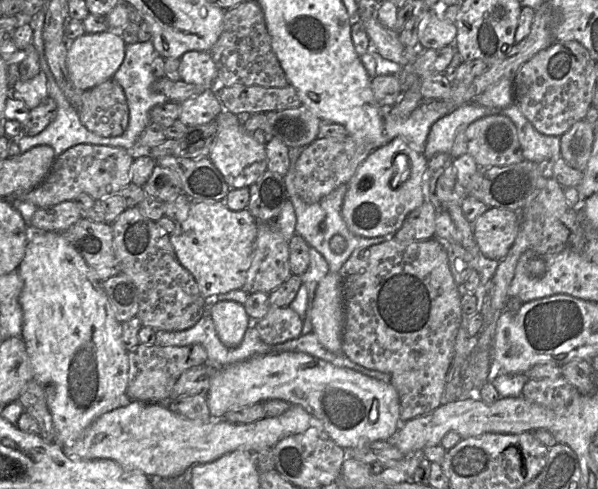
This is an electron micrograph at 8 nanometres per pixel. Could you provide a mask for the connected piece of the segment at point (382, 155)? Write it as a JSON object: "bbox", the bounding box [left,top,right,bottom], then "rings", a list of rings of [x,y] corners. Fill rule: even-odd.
{"bbox":[342,137,427,238],"rings":[[[396,137],[373,150],[348,182],[342,206],[343,219],[348,229],[365,238],[395,234],[401,228],[404,219],[426,201],[423,194],[423,180],[426,179],[427,163],[424,154],[411,148],[402,137]],[[400,157],[406,162],[404,172],[395,178],[400,184],[391,187],[394,162]]]}

